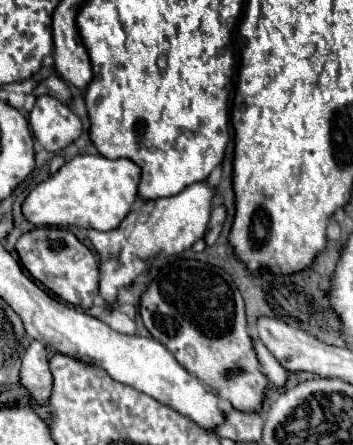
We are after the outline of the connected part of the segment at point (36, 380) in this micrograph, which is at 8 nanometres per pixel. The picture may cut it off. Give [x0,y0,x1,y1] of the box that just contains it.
[20,340,52,396]

